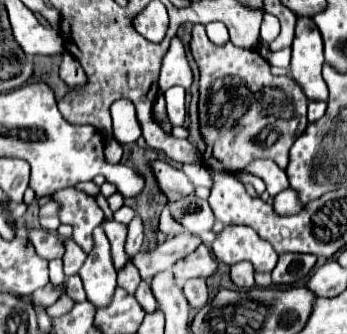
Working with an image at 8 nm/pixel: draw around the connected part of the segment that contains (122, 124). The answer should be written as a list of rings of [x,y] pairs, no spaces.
[[[120,98],[110,106],[112,122],[114,122],[114,138],[120,144],[134,144],[142,136],[140,124],[136,120],[136,108],[132,100]]]

